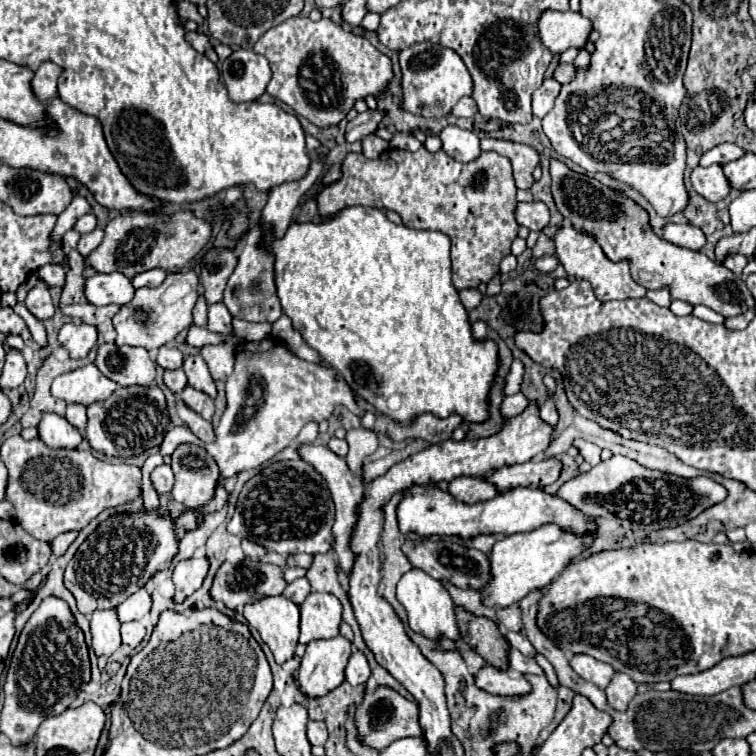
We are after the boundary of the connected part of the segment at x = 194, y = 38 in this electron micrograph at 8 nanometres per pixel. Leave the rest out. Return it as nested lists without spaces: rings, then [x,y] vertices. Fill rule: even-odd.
[[[186,31],[186,39],[192,43],[192,47],[200,53],[206,53],[212,49],[210,37],[206,33],[198,33],[198,31]]]

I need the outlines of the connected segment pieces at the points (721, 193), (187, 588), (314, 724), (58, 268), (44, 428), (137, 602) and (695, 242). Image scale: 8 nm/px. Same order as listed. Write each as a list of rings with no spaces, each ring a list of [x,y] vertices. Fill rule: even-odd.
[[[710,165],[710,167],[696,167],[692,171],[692,185],[696,193],[706,197],[708,201],[720,201],[730,193],[728,181],[724,183],[724,173],[720,165]]]
[[[200,557],[200,559],[188,559],[182,561],[174,567],[174,575],[172,581],[176,585],[176,593],[174,593],[174,601],[182,603],[186,597],[190,597],[204,581],[208,573],[208,559]]]
[[[310,721],[308,723],[308,741],[312,745],[324,745],[328,739],[328,731],[326,731],[326,725],[320,723],[320,721]]]
[[[48,263],[40,267],[38,275],[46,285],[58,285],[58,287],[64,285],[64,267],[60,263]]]
[[[46,413],[40,419],[38,435],[48,447],[54,449],[74,449],[82,441],[82,435],[64,417],[58,417],[56,413]]]
[[[142,587],[136,593],[132,593],[124,603],[120,603],[116,611],[118,611],[120,623],[126,623],[126,621],[142,619],[150,611],[150,607],[152,607],[152,597],[146,591],[146,587]]]
[[[666,223],[662,229],[662,237],[678,247],[686,247],[692,251],[702,249],[702,245],[706,243],[704,233],[698,227],[692,225],[678,225],[678,223]]]

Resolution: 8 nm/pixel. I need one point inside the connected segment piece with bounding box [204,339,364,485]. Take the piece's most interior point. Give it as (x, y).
(272, 394)

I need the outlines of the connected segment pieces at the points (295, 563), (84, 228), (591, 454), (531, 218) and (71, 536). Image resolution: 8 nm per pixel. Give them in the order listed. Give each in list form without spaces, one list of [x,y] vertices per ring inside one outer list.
[[[296,553],[296,555],[288,555],[286,557],[288,567],[310,567],[312,563],[312,555],[304,555],[304,553]]]
[[[92,213],[82,215],[82,217],[76,221],[76,225],[74,225],[74,229],[76,229],[78,233],[90,233],[94,227],[96,227],[96,217],[94,217]]]
[[[574,441],[574,447],[580,451],[580,455],[590,463],[596,465],[600,461],[600,447],[596,445],[586,445],[586,441]]]
[[[530,201],[530,203],[516,205],[518,225],[528,227],[530,231],[542,231],[548,225],[548,219],[550,219],[548,207],[542,201]]]
[[[66,531],[66,533],[60,533],[60,535],[52,541],[54,555],[64,555],[76,537],[78,537],[78,531]]]

